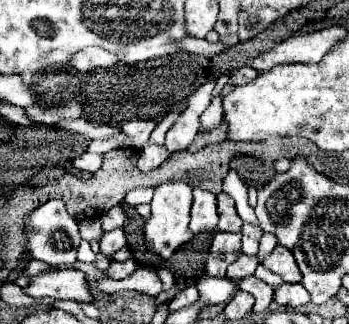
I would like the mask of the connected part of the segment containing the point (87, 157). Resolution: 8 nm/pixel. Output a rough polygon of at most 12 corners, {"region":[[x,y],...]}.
{"region":[[83,152],[72,160],[79,171],[94,173],[101,155]]}

